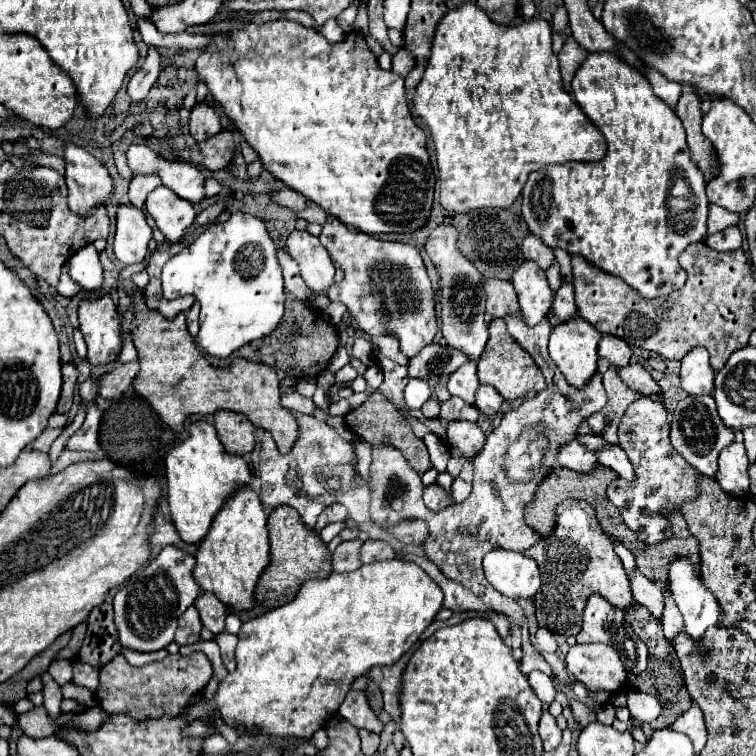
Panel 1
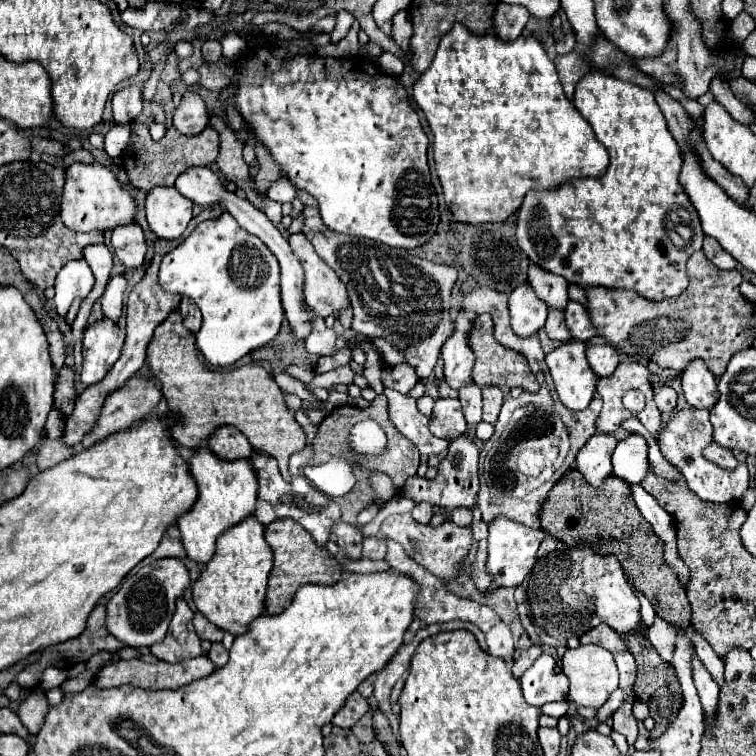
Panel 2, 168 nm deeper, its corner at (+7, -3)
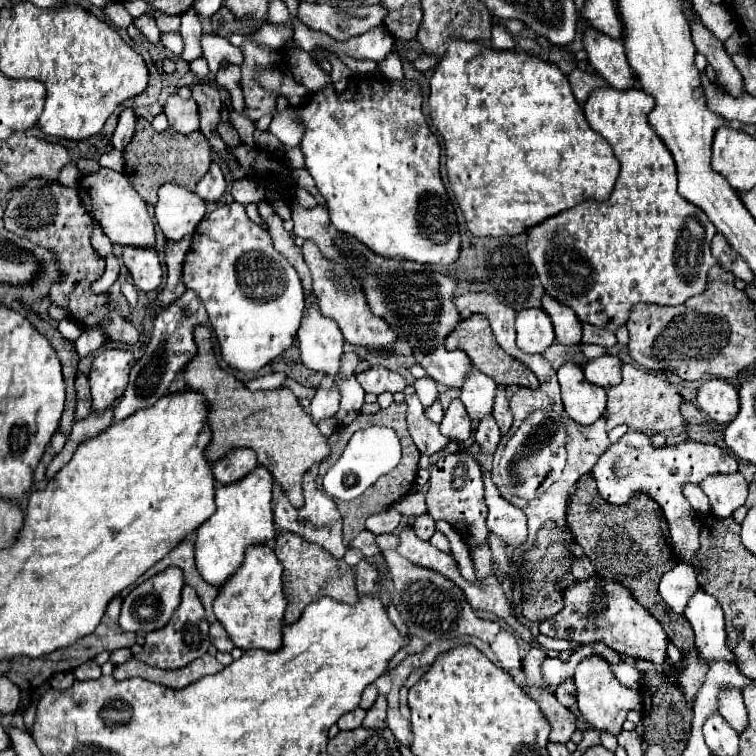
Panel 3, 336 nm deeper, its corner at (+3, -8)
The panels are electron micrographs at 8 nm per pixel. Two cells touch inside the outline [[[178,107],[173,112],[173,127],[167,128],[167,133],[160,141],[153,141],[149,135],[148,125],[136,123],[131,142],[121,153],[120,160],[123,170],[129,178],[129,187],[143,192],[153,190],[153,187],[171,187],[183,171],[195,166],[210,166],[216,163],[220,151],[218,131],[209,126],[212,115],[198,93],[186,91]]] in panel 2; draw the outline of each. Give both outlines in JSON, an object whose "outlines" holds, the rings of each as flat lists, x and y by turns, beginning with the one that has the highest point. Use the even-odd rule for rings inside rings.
{"outlines":[[[187,90,182,96,181,103,173,112,173,125,182,135,198,135,209,126,212,114,198,93]],[[136,123,131,142,121,153,120,160,123,170,129,178,129,187,143,192,153,190,153,187,171,187,183,171,195,166,210,166,216,163,220,151,218,131,214,127,207,126,198,135,182,135,175,127,167,128,167,133,160,141,153,141,149,135,148,125]]]}

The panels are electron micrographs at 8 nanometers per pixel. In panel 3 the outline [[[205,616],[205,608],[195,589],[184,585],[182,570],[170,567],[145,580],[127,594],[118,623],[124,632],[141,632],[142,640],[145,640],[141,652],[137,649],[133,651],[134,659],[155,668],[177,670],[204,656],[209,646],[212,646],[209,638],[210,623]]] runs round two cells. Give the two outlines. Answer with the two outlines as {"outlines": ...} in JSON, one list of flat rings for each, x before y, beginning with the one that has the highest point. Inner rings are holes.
{"outlines":[[[170,567,160,574,152,576,133,588,124,602,118,618,120,628,124,632,141,632,144,636,146,632,159,630,168,624,179,603,181,603,182,590,184,587,184,575,181,569]],[[184,585,181,603,169,619,168,624,159,630,146,632,142,636,142,640,145,640,143,648,141,648,141,652,135,649,133,658,163,670,184,668,193,660,204,656,209,650,209,646,212,646,209,638,210,623,207,622,205,616,205,608,195,589,192,586]]]}

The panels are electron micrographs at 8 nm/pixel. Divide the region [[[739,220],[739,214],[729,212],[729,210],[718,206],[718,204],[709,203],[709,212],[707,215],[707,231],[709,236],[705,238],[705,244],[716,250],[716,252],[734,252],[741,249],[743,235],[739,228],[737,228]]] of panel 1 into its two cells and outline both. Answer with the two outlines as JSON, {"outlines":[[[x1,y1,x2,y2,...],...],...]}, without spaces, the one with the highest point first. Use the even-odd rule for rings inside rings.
{"outlines":[[[709,203,707,215,707,231,709,235,726,230,726,228,737,227,739,220,739,214,729,212,729,210,718,206,718,204]],[[730,227,705,238,705,244,716,252,734,252,741,249,743,235,739,228]]]}

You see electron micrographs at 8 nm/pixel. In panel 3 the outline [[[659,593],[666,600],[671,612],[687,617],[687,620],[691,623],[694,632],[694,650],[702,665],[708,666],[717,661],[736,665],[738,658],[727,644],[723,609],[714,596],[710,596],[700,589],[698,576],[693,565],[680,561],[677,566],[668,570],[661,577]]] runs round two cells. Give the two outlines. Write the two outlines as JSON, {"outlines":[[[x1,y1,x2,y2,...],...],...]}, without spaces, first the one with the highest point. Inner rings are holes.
{"outlines":[[[681,561,664,574,659,583,660,596,666,600,671,612,681,616,684,616,688,603,698,589,695,567]],[[702,589,696,590,685,610,684,617,694,632,694,650,702,665,717,661,736,665,738,660,727,644,723,609,714,596]]]}

